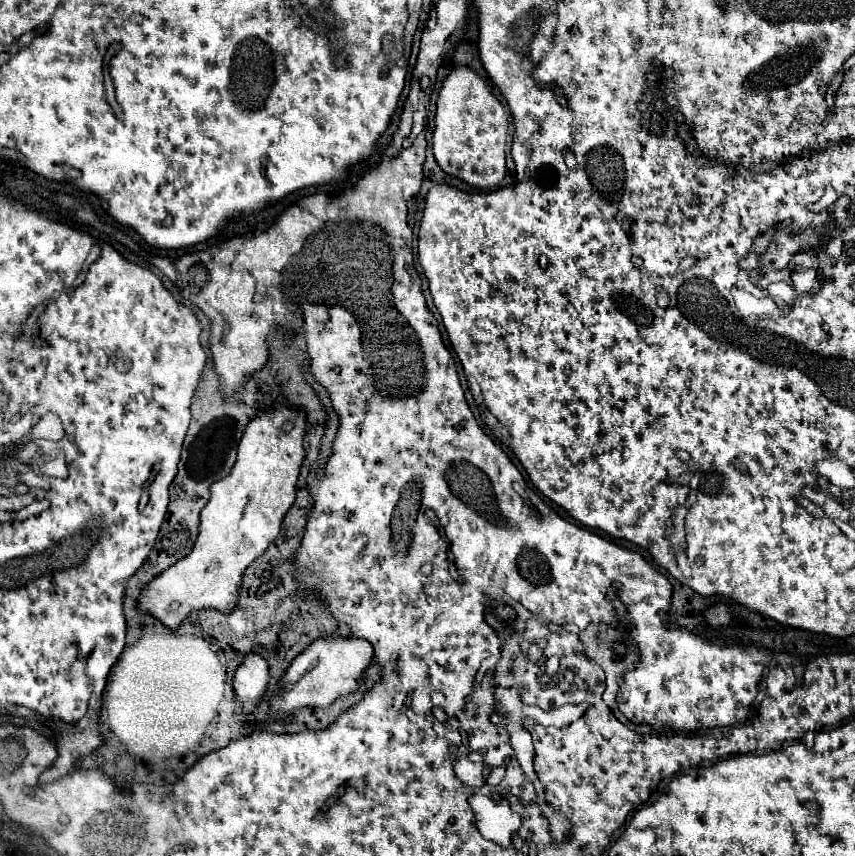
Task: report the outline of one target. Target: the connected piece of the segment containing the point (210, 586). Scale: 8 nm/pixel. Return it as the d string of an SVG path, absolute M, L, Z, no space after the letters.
M278 398L268 412L260 412L244 430L238 446L238 460L230 474L216 480L210 486L210 500L200 512L200 532L194 542L192 552L178 560L174 566L164 570L148 586L142 588L138 596L138 610L152 614L166 628L178 630L180 622L194 610L218 610L230 614L238 604L238 592L246 568L266 552L266 548L278 538L282 520L296 500L296 482L300 466L304 462L304 434L306 434L306 412L294 410L286 400Z

